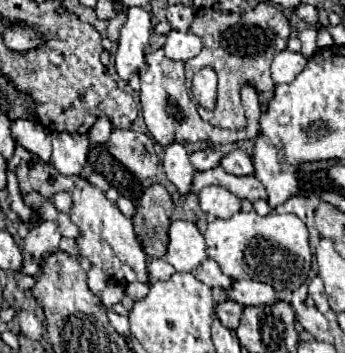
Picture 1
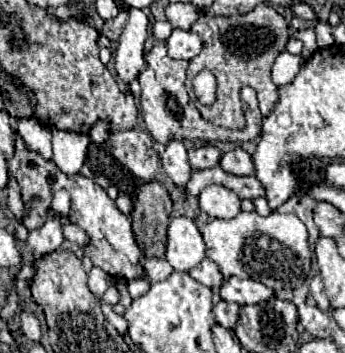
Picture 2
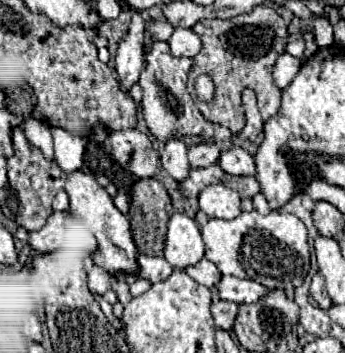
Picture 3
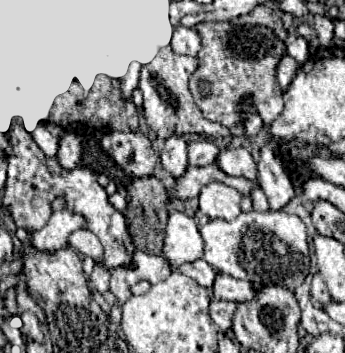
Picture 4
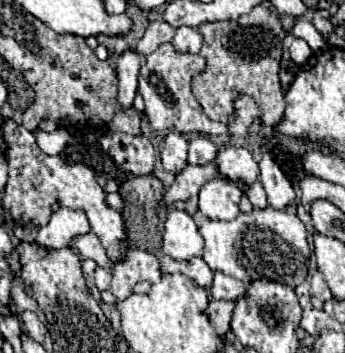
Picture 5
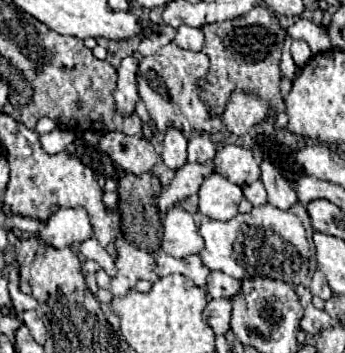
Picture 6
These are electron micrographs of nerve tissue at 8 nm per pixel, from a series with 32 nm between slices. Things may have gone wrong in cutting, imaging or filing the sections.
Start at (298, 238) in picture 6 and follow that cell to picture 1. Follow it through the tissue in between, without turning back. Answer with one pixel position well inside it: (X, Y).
(275, 249)

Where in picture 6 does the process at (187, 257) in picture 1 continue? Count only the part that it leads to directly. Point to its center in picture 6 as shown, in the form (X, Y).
(180, 233)

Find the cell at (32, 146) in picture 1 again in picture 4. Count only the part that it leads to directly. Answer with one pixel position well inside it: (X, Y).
(49, 144)

